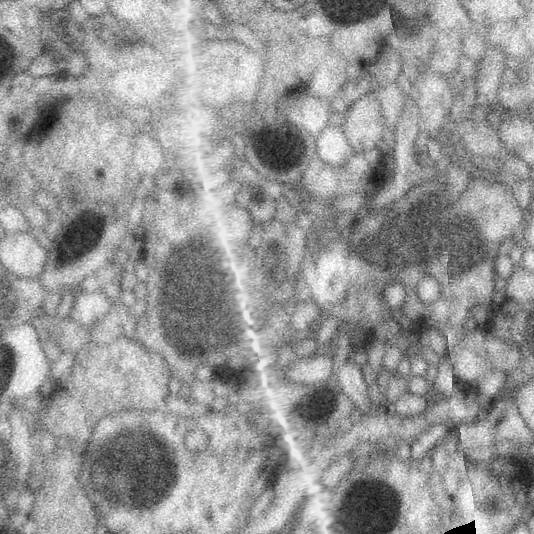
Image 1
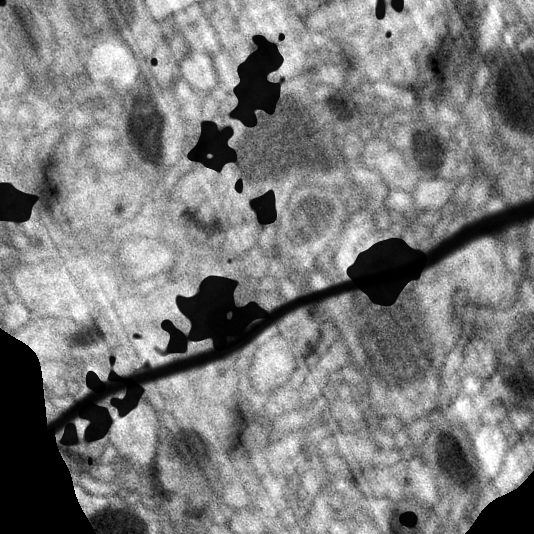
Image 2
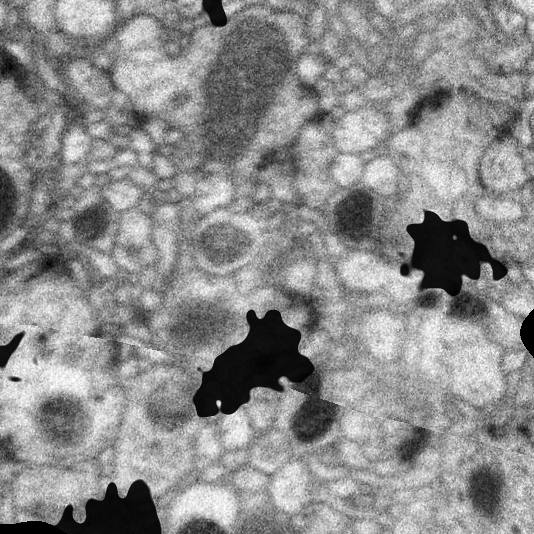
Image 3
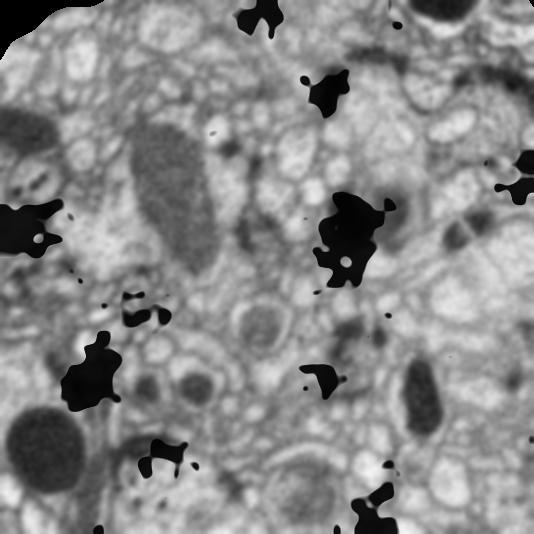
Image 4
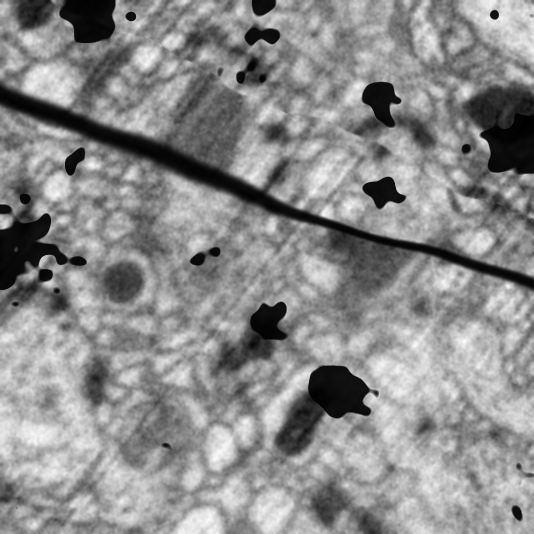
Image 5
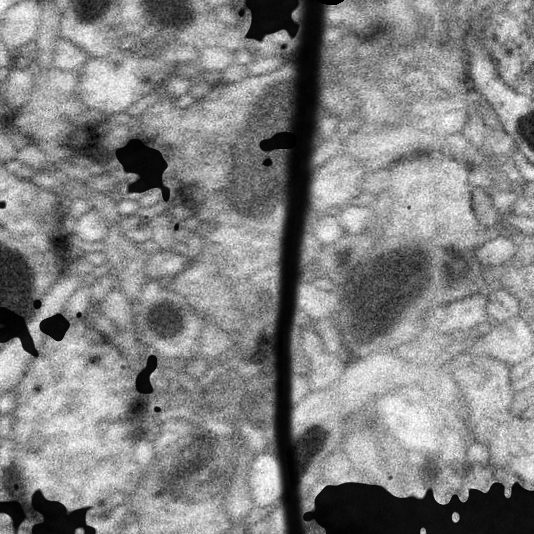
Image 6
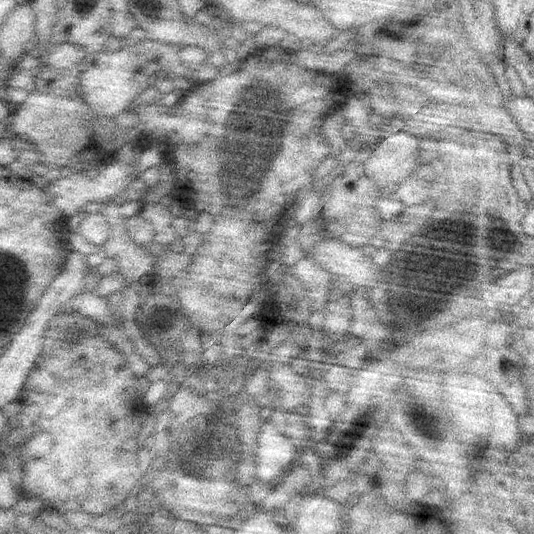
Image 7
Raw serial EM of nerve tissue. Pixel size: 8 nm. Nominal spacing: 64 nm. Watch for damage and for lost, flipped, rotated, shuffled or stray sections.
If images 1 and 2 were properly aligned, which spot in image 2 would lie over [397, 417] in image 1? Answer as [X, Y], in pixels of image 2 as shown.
[500, 197]

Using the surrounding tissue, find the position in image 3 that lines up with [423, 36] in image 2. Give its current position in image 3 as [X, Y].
[22, 308]

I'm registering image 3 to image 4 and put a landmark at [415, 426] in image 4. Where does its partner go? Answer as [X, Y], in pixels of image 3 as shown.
[298, 423]

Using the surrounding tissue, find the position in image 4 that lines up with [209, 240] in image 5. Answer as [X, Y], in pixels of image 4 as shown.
[247, 309]

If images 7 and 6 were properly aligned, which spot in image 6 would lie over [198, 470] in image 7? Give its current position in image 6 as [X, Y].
[186, 492]

